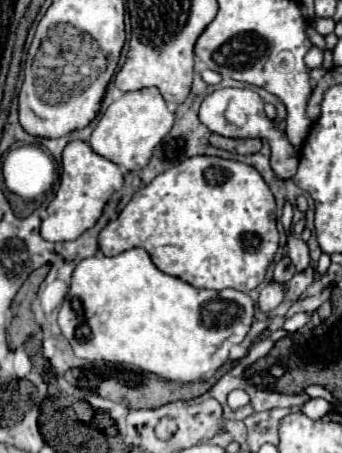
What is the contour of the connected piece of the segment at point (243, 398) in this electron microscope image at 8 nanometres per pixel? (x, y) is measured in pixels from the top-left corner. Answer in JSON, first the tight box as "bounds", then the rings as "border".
{"bounds":[228,389,248,409],"border":[[[236,389],[236,391],[232,391],[230,395],[228,395],[228,405],[232,407],[232,409],[240,409],[240,407],[244,407],[248,403],[248,395],[242,391],[242,389]]]}

